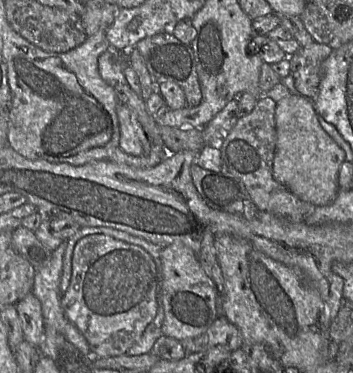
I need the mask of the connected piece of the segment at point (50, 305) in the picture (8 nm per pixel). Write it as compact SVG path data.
M67 240L52 251L49 263L35 272L32 293L41 303L44 326L53 327L63 334L84 355L90 355L90 347L81 332L68 321L61 300L60 281Z

